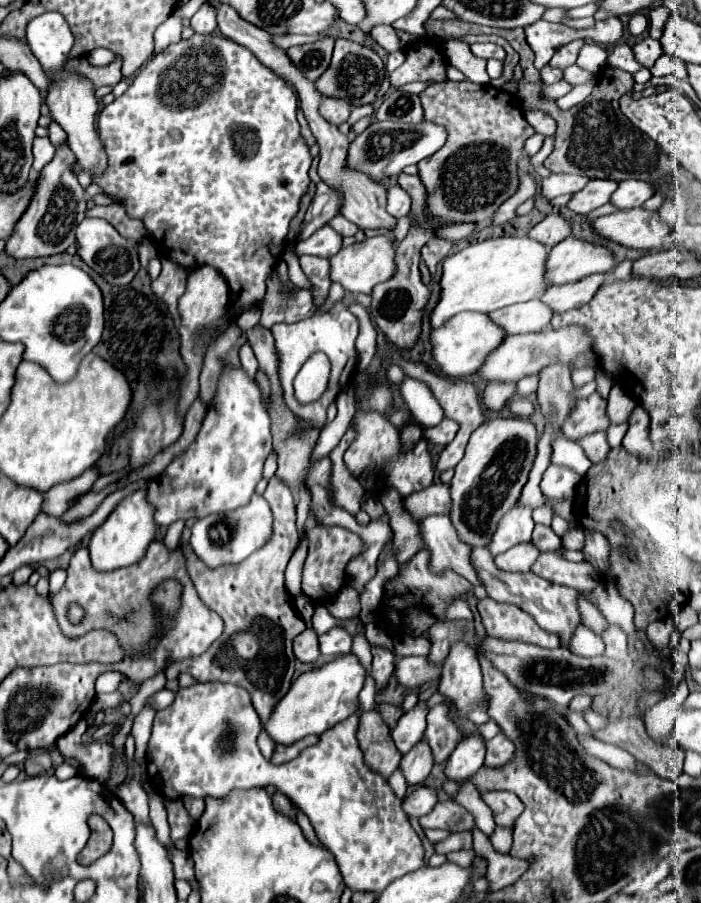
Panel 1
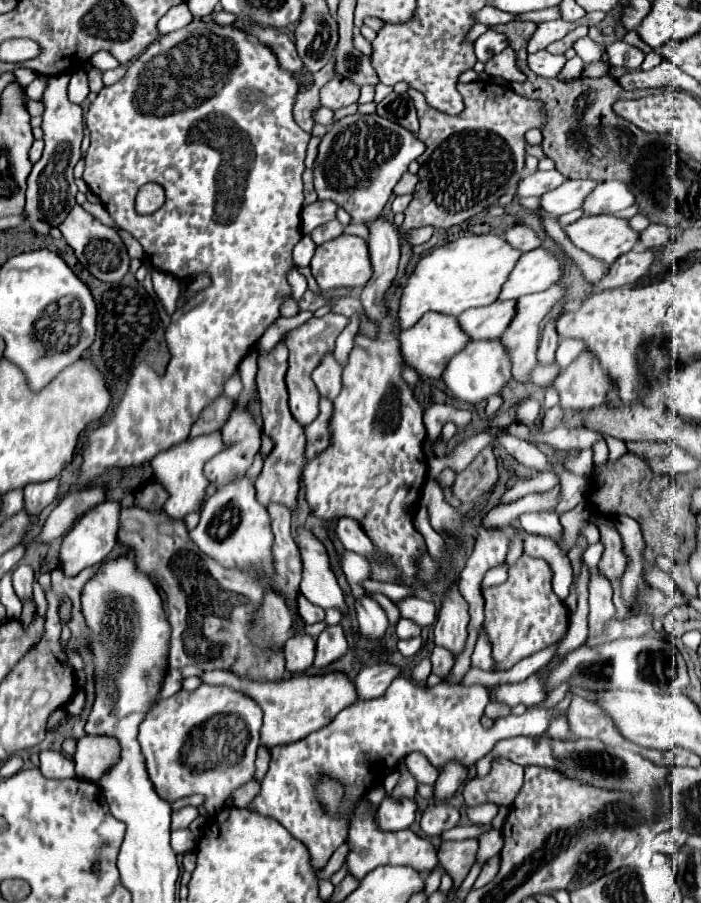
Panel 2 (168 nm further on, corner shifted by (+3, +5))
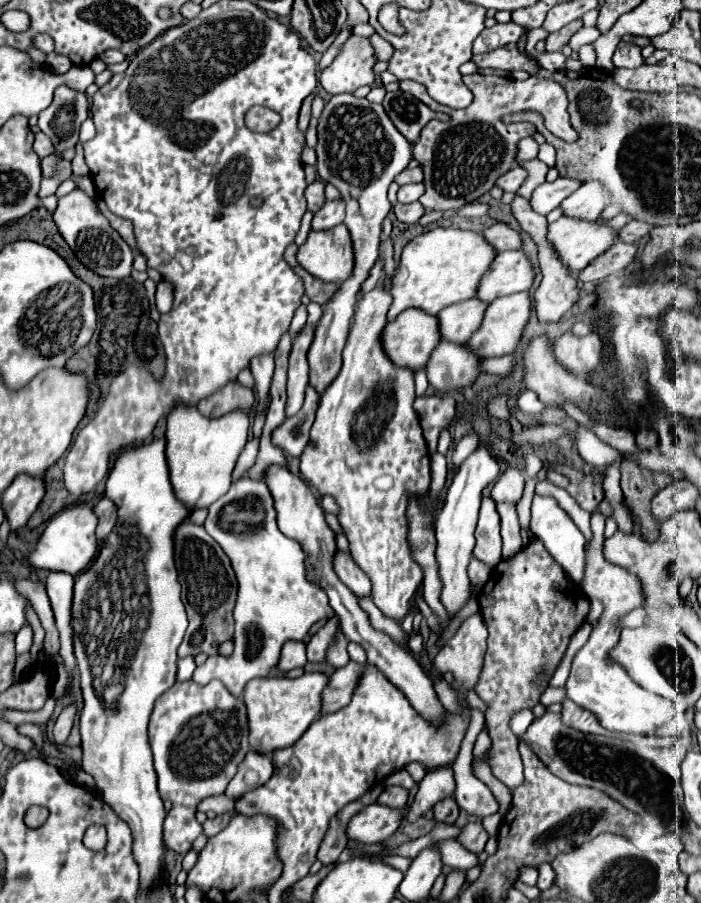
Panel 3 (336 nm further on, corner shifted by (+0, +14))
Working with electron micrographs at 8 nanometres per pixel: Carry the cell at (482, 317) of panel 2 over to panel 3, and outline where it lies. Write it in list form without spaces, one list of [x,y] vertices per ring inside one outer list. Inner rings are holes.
[[[468,299],[462,303],[454,303],[446,309],[442,309],[436,319],[438,319],[438,331],[442,341],[450,343],[464,343],[480,327],[480,317],[484,317],[484,309],[488,303]]]

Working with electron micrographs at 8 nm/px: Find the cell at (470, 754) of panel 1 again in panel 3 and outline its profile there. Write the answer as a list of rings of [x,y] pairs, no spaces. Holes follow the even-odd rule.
[[[442,767],[442,769],[434,769],[432,773],[426,773],[426,777],[418,783],[418,793],[408,809],[408,813],[402,817],[402,821],[414,823],[416,819],[420,819],[428,809],[432,809],[438,801],[452,797],[454,795],[454,775],[452,769]]]

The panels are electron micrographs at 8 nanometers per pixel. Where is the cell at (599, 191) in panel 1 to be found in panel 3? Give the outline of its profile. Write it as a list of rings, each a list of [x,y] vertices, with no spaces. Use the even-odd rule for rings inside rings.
[[[558,177],[552,183],[546,181],[546,183],[542,183],[540,187],[534,189],[534,193],[530,197],[530,207],[540,215],[548,215],[568,195],[572,195],[578,187],[580,187],[578,181],[572,181],[572,179],[566,179],[566,177]]]

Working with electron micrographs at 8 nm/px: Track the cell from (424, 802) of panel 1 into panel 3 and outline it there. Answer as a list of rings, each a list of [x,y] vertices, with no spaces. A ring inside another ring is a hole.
[[[368,805],[360,813],[356,813],[348,827],[346,837],[348,841],[356,843],[382,843],[386,841],[398,827],[400,827],[402,811],[384,809],[384,805]]]

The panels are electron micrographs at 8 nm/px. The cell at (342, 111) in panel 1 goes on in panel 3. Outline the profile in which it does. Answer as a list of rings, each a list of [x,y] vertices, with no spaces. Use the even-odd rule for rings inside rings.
[[[350,35],[334,61],[320,73],[320,85],[326,93],[352,93],[362,85],[376,81],[376,53],[366,37]]]

